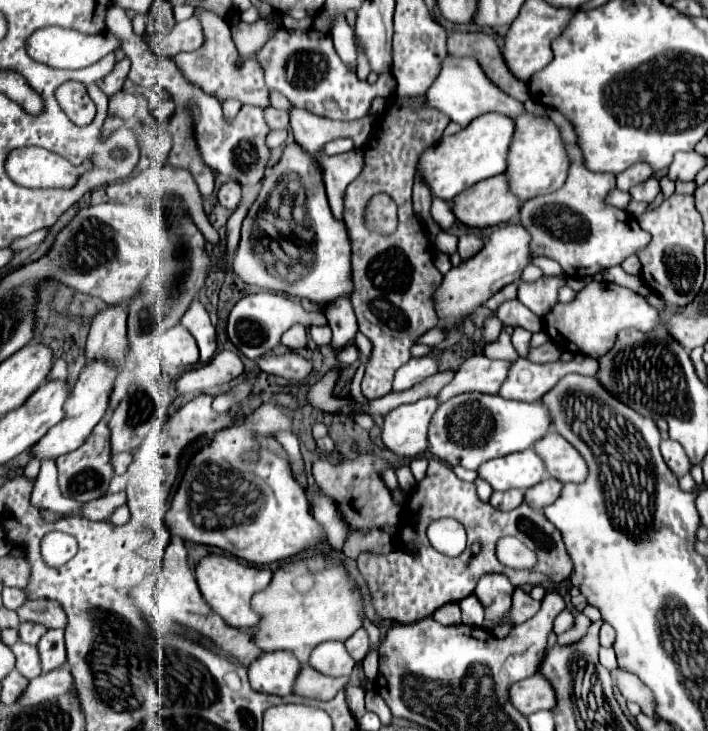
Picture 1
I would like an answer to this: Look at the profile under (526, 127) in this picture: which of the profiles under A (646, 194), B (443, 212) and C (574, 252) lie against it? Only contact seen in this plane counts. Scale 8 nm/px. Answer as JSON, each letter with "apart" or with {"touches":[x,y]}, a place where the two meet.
{"A":"apart","B":"apart","C":{"touches":[563,183]}}

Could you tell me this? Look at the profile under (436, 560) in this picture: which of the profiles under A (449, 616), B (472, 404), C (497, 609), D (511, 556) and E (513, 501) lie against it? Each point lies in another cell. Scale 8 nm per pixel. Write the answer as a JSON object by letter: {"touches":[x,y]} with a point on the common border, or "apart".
{"A":{"touches":[441,606]},"B":{"touches":[444,461]},"C":{"touches":[494,573]},"D":{"touches":[526,547]},"E":{"touches":[503,510]}}

